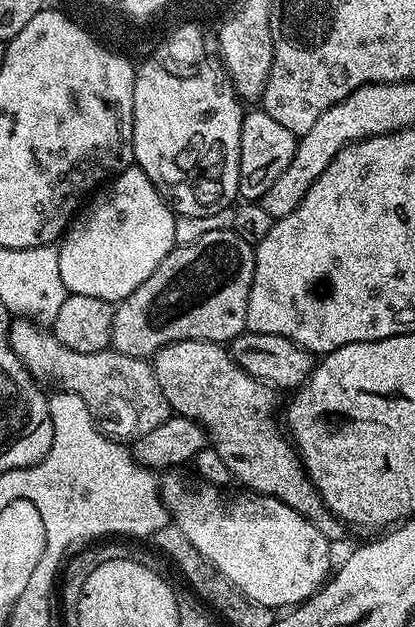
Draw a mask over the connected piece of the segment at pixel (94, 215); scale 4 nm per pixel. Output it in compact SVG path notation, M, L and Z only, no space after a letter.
M135 164L129 166L128 169L111 179L110 185L103 193L104 192L105 194L102 195L92 207L90 207L91 205L87 207L87 210L89 210L85 218L80 216L73 221L72 225L68 227L66 233L63 235L62 241L59 243L58 249L60 252L60 267L62 268L62 284L66 284L69 294L77 294L78 296L98 296L98 300L106 300L113 304L119 304L130 296L130 292L134 292L134 288L138 288L138 284L142 284L152 275L154 268L158 268L158 264L162 264L162 260L166 260L168 253L176 246L177 215L174 213L173 207L166 201L161 187L157 185L157 183L152 182L150 176L146 176L146 172L142 172L139 166Z

